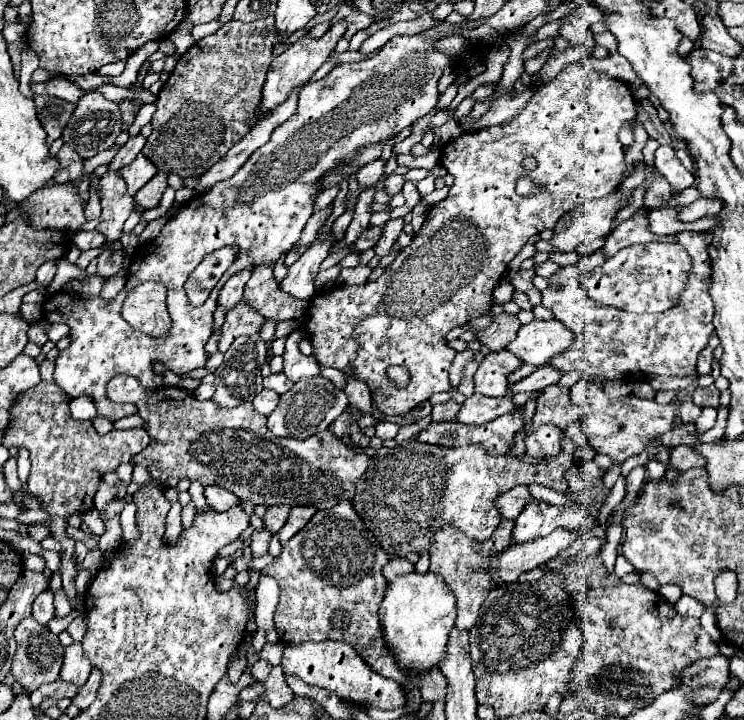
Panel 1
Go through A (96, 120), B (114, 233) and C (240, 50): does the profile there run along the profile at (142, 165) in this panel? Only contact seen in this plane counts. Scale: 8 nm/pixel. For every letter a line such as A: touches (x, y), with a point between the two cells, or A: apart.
A: apart
B: touches (124, 185)
C: touches (150, 161)

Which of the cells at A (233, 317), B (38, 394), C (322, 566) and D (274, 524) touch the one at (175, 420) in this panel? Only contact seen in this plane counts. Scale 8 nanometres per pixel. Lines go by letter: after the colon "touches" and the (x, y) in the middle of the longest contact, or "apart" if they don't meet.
A: apart
B: touches (145, 446)
C: touches (334, 505)
D: touches (280, 504)

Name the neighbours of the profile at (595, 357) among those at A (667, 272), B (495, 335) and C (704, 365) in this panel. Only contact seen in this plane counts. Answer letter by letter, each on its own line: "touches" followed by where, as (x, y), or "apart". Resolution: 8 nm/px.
A: touches (622, 249)
B: apart
C: touches (700, 352)

